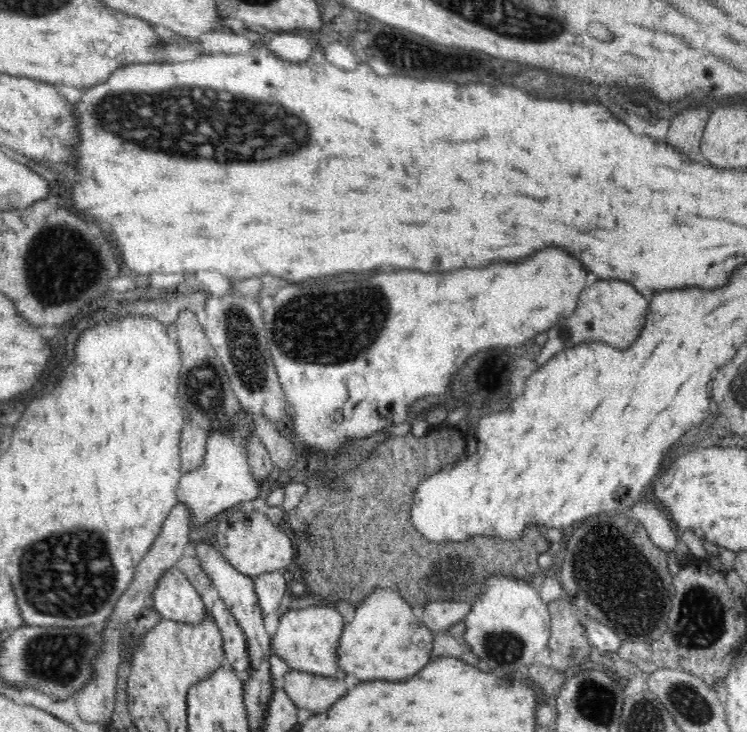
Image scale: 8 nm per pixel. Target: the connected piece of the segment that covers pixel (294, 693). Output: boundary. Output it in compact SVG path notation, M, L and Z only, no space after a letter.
M289 669L284 676L284 688L298 709L306 708L313 714L328 710L340 696L346 694L342 680Z

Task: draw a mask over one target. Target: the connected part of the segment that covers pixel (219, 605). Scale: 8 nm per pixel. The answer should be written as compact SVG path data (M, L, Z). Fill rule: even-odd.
M222 598L214 602L210 614L220 627L225 664L235 672L250 672L246 636Z

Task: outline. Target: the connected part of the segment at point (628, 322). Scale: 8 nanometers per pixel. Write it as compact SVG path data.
M604 280L586 288L580 296L576 310L568 317L563 317L546 332L548 341L542 347L540 355L534 357L540 368L550 358L570 346L588 342L604 342L614 348L628 348L636 342L644 328L648 314L648 300L628 282L622 280Z

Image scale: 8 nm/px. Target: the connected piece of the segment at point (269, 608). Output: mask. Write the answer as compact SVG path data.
M266 572L253 577L253 583L259 605L264 616L277 612L284 597L289 597L289 588L282 572Z

